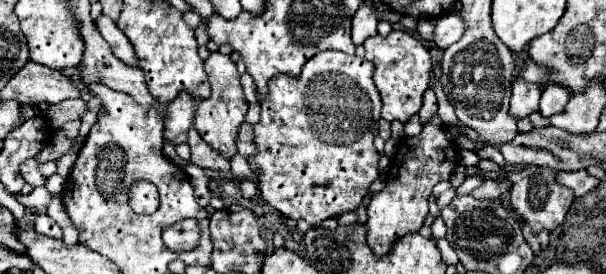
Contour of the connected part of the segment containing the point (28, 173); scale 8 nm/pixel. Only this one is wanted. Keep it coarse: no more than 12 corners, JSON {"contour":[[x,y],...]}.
{"contour":[[29,159],[21,165],[21,177],[31,187],[45,185],[39,163]]}

